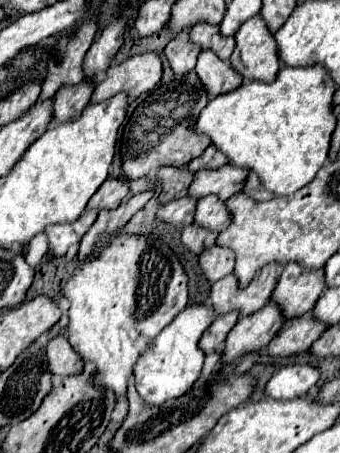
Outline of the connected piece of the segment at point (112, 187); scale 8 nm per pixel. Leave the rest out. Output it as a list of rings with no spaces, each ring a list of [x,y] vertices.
[[[107,179],[95,193],[95,197],[91,197],[91,201],[87,203],[87,211],[97,209],[117,209],[121,205],[121,201],[125,199],[125,195],[129,193],[129,187],[125,181],[121,179]]]

